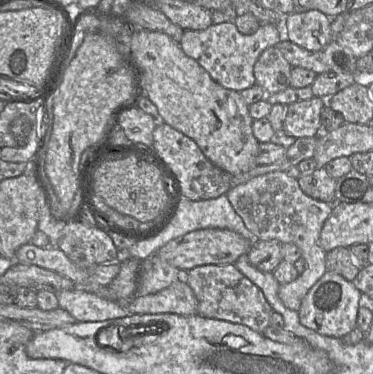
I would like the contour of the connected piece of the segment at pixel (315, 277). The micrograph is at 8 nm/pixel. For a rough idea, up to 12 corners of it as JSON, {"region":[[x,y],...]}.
{"region":[[266,173],[226,196],[255,239],[293,243],[306,261],[280,284],[298,312],[327,271],[320,233],[333,205]]}

